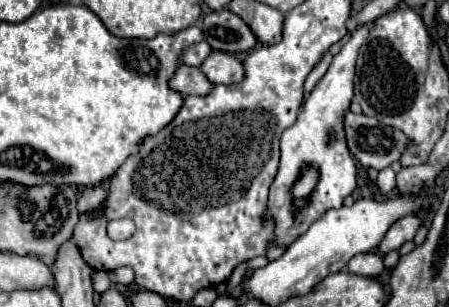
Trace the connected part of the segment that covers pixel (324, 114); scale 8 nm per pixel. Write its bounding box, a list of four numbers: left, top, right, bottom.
[267,26,369,246]

